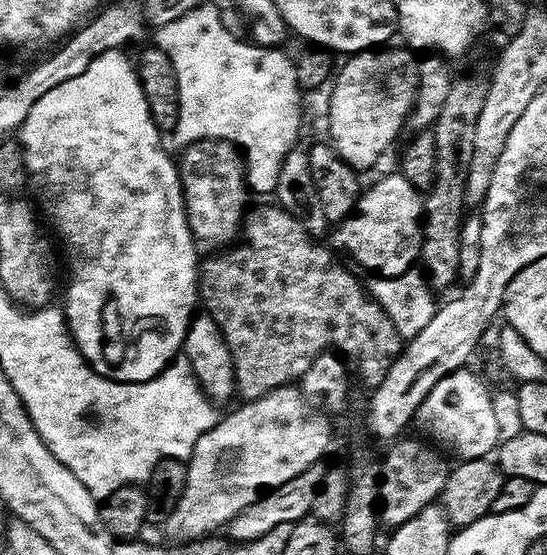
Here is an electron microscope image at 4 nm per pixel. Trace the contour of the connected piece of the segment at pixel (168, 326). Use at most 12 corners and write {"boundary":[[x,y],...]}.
{"boundary":[[108,50],[19,128],[96,374],[182,353],[198,243],[137,67]]}

